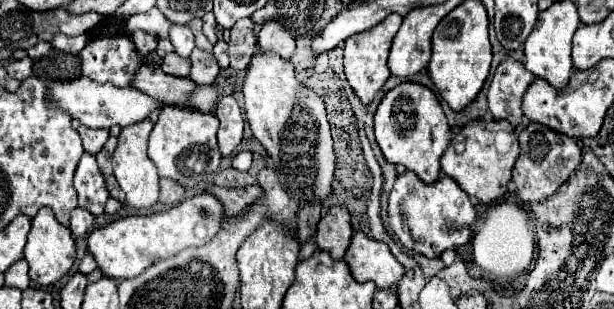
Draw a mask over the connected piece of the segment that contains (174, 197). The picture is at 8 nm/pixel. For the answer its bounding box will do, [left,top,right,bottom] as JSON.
[160,179,186,205]

